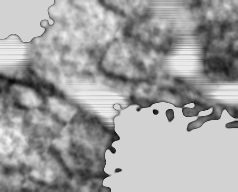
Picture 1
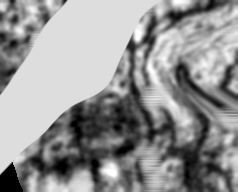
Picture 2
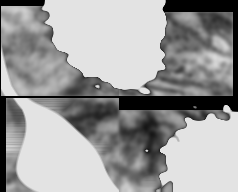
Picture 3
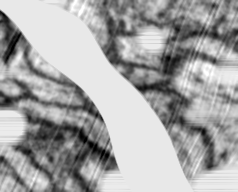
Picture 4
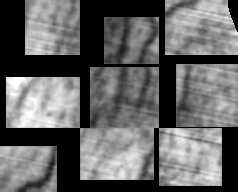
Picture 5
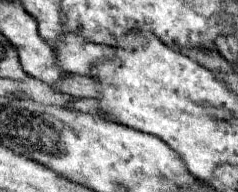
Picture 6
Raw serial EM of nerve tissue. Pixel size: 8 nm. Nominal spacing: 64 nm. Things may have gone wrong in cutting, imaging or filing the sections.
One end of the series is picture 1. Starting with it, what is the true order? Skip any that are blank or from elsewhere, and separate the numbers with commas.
1, 2, 3, 4, 5, 6

